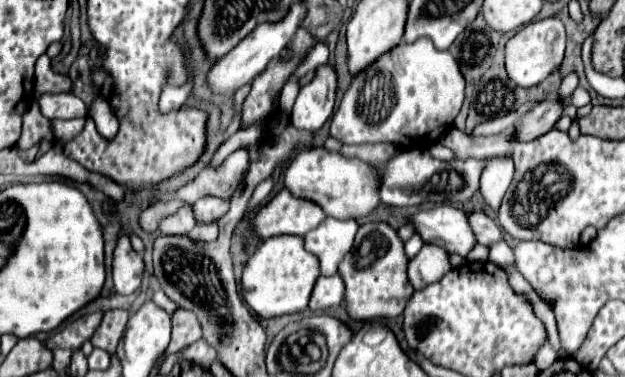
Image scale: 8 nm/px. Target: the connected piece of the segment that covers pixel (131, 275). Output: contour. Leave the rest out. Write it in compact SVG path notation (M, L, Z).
M120 233L112 259L112 279L116 293L132 295L140 287L142 269L144 269L142 257L132 249L128 235Z

